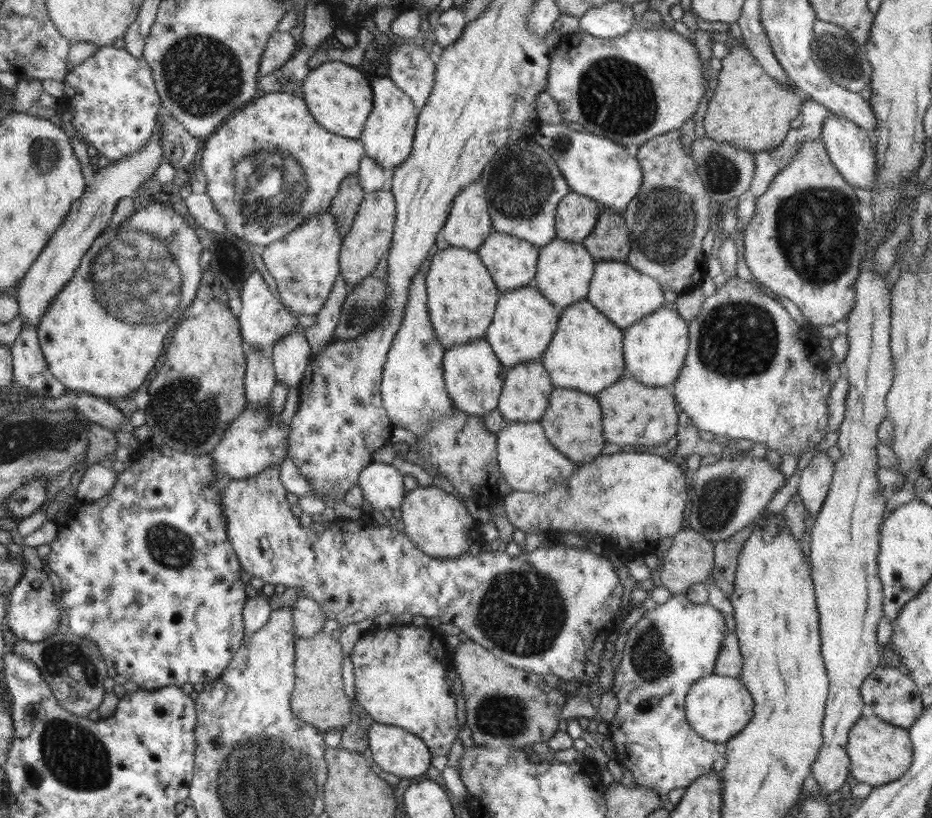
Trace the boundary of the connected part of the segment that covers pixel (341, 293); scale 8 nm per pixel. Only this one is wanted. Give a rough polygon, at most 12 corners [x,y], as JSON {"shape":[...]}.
{"shape":[[339,274],[315,324],[303,333],[312,358],[335,336],[350,288]]}

